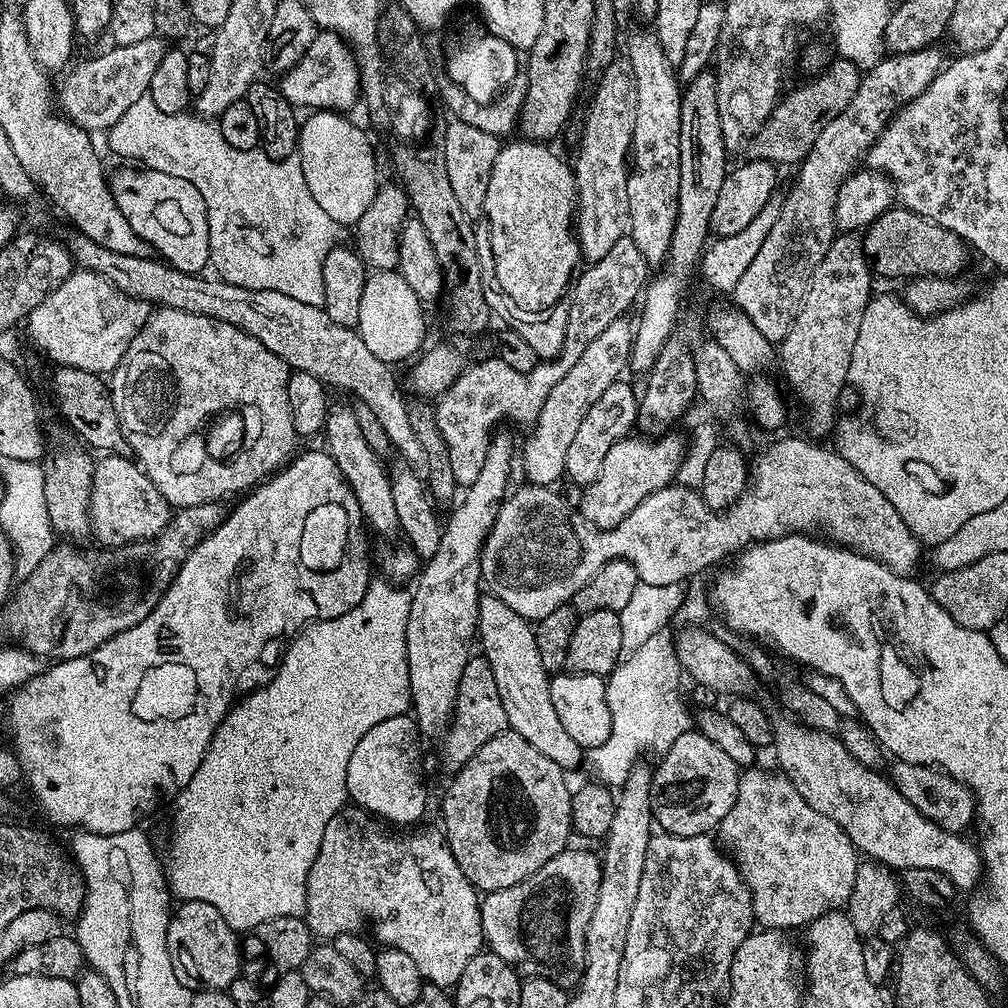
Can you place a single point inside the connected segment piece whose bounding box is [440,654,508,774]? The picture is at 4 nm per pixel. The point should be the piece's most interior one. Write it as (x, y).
(478, 715)

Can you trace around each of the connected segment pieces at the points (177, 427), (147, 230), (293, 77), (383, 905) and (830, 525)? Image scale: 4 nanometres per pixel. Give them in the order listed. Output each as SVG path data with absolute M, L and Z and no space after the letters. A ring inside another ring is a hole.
M157 307L149 315L147 322L138 330L136 337L130 342L130 346L122 360L118 362L118 366L110 373L110 391L112 393L112 405L116 411L120 429L126 438L126 442L132 447L132 456L144 469L144 473L152 479L154 486L158 486L158 490L167 498L169 505L182 509L198 506L199 504L223 501L225 499L223 496L228 496L231 492L241 491L240 493L243 493L245 490L259 485L265 478L271 477L293 455L292 447L298 443L298 437L294 430L294 422L290 418L290 402L288 401L289 375L290 369L288 365L282 362L282 358L278 358L278 354L266 350L266 346L262 346L262 342L258 342L258 338L246 334L238 326L230 326L230 322L222 322L209 316L190 314L177 308ZM219 412L233 412L236 415L237 422L240 423L236 428L232 450L222 457L212 452L212 436L210 433L204 432L204 427Z
M124 166L121 172L113 176L111 173L110 187L118 210L126 214L134 234L146 241L149 249L159 254L165 264L193 274L203 273L203 268L209 267L206 202L202 202L202 194L198 194L190 182L143 166Z
M317 31L310 50L294 65L279 77L278 87L289 103L297 109L331 110L341 114L347 113L361 99L360 66L355 52L347 40L336 32Z
M355 806L341 808L338 814L334 814L334 818L330 818L330 822L322 834L322 846L318 850L318 858L314 858L314 866L310 866L310 874L306 882L306 910L302 919L307 922L308 929L316 938L331 938L343 932L360 932L363 929L363 924L369 924L373 932L371 935L377 941L380 939L379 943L383 947L402 950L402 954L408 955L418 965L418 970L424 975L427 983L448 990L462 978L462 970L466 970L468 963L485 947L486 941L482 930L482 918L480 917L481 897L478 895L477 888L466 878L466 874L462 874L462 870L450 850L445 833L439 827L436 827L437 829L419 828L415 829L417 832L413 836L391 836L387 832L389 829L364 808Z
M788 436L785 438L785 440L774 441L773 444L770 445L769 448L766 449L765 452L757 458L756 462L754 460L754 483L749 488L747 488L747 490L744 491L742 495L740 495L740 497L738 498L738 502L734 502L731 506L729 506L729 508L725 508L722 512L715 512L715 510L713 510L710 506L706 506L706 502L703 500L703 498L700 497L699 491L697 491L695 487L683 488L683 486L680 485L680 482L673 482L669 484L667 488L658 490L654 494L650 494L642 502L638 502L638 506L634 506L634 510L630 510L630 514L626 514L626 518L622 518L622 522L618 522L618 526L614 526L613 528L599 529L593 526L592 523L589 522L589 520L585 518L584 515L581 514L581 512L579 512L579 510L572 510L572 512L568 512L568 508L570 508L569 501L563 500L563 498L560 497L559 491L553 490L551 487L545 486L543 484L533 484L531 482L525 483L525 488L518 489L516 493L514 493L515 491L513 491L511 495L509 495L507 499L505 499L504 503L501 504L500 509L498 510L496 517L494 518L492 529L489 530L487 538L484 539L484 549L480 551L480 578L483 587L487 589L487 591L491 593L491 595L497 596L499 600L501 600L502 603L504 603L506 606L510 606L510 610L514 610L514 614L518 614L524 620L527 620L529 622L535 622L537 620L541 620L542 618L546 618L546 614L550 614L554 610L558 610L558 606L569 603L572 596L574 594L578 594L578 590L582 590L582 586L586 586L586 582L590 582L590 578L594 578L594 574L598 574L598 570L602 566L606 566L606 562L610 562L611 560L630 561L630 563L632 563L632 565L634 566L634 570L638 570L638 578L640 579L640 582L649 583L650 586L667 586L670 583L684 584L685 582L689 581L694 575L707 573L710 569L708 567L710 567L711 564L718 563L719 560L723 558L723 556L729 555L728 557L731 557L733 554L739 553L741 550L749 547L749 545L751 545L753 542L759 542L761 540L777 540L779 536L787 536L789 534L799 533L801 530L807 529L804 527L806 527L808 523L817 524L817 526L825 532L821 533L823 533L823 535L827 537L829 541L835 542L841 546L847 546L854 552L860 552L864 556L874 558L876 561L878 561L878 563L884 564L885 566L887 566L887 568L889 568L890 570L894 570L900 576L912 576L913 573L915 573L914 570L916 568L916 563L918 563L920 560L920 551L922 551L922 545L920 541L917 540L916 535L914 535L914 533L912 533L912 531L910 530L910 526L906 526L906 522L902 522L902 514L898 514L898 510L894 510L894 506L890 506L890 502L886 502L886 494L882 494L882 490L878 490L878 486L870 486L870 482L866 482L866 478L862 478L862 474L858 474L858 470L854 466L850 466L850 462L846 462L846 458L842 458L841 456L839 456L839 454L835 452L835 450L833 450L831 447L819 448L818 445L811 444L811 442L816 442L813 442L811 439L808 440L799 440L799 438L796 436Z

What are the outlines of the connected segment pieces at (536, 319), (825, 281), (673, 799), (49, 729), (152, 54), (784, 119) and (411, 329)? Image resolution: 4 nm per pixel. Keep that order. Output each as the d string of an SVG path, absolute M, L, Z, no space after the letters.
M516 138L513 144L505 143L501 147L498 158L494 158L494 170L490 170L490 186L486 186L483 214L483 219L488 220L486 244L492 249L496 286L502 296L504 292L505 298L512 303L511 327L530 342L534 354L541 361L554 359L562 350L574 277L582 264L580 244L574 231L576 174L569 161L567 164L548 148L551 147L547 143L527 138Z
M855 233L837 235L810 278L810 286L786 338L779 341L778 364L780 360L789 386L808 411L808 428L813 437L827 432L829 435L838 423L836 407L848 384L850 358L854 342L858 342L862 314L866 314L866 306L874 295L872 280L872 266L859 237Z
M695 730L682 734L661 760L664 761L660 765L655 765L649 795L653 821L663 831L679 836L702 836L719 829L722 818L730 814L730 806L734 806L734 798L738 794L741 769L737 768L736 763L719 746L714 746L710 738Z
M327 451L304 452L298 456L289 459L271 478L253 487L243 497L245 500L233 512L231 509L223 522L209 536L200 540L194 550L190 550L171 586L165 590L153 612L143 618L140 625L122 630L117 636L103 641L93 652L78 658L49 663L45 672L44 669L37 671L35 676L7 697L8 709L4 712L4 720L8 723L9 734L12 735L11 747L16 759L20 761L21 773L26 780L28 776L28 788L32 791L37 806L44 808L44 816L50 823L75 825L75 829L96 834L122 834L137 827L143 816L150 815L167 796L168 799L175 797L176 793L182 791L190 782L190 778L194 778L194 770L198 770L218 726L237 699L236 691L241 688L241 693L247 694L261 684L267 684L273 672L279 668L288 645L304 631L309 622L331 620L358 606L373 575L372 568L368 565L369 533L366 531L362 510L358 506L358 498L354 498L354 490Z
M155 35L133 45L113 45L109 49L80 63L76 69L73 67L67 73L69 76L65 78L64 85L58 88L59 111L87 132L108 131L130 106L147 95L150 79L154 78L159 63L165 57L168 42Z
M833 59L823 72L811 77L809 84L794 89L789 96L787 93L777 103L768 121L748 141L747 155L753 160L769 160L777 166L799 165L810 154L814 142L818 142L818 134L822 134L822 130L850 106L850 98L854 98L858 90L861 75L861 69L855 68L850 61Z
M373 271L362 290L362 306L358 310L355 329L359 332L362 342L366 342L367 348L376 357L382 358L382 362L389 366L396 366L399 360L411 361L425 343L424 309L425 305L410 288L401 272Z

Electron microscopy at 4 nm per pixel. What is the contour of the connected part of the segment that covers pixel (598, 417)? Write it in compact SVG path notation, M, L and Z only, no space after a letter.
M617 382L590 406L586 418L582 418L582 426L578 426L578 434L574 434L574 442L570 442L570 450L566 450L566 466L564 471L567 479L577 486L586 486L598 478L598 470L602 470L602 458L606 458L606 450L614 446L614 442L623 440L633 431L636 423L638 407L637 389L632 389L625 382Z

